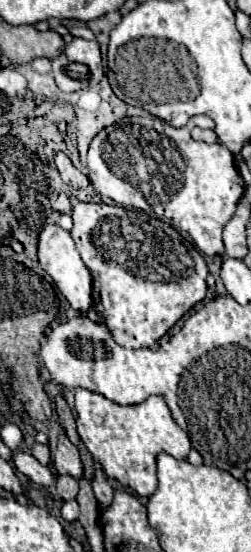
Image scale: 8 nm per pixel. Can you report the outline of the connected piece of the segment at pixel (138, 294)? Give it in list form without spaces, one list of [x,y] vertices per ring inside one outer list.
[[[77,202],[71,236],[93,276],[93,304],[123,348],[153,346],[207,294],[207,262],[167,222],[121,206]]]

